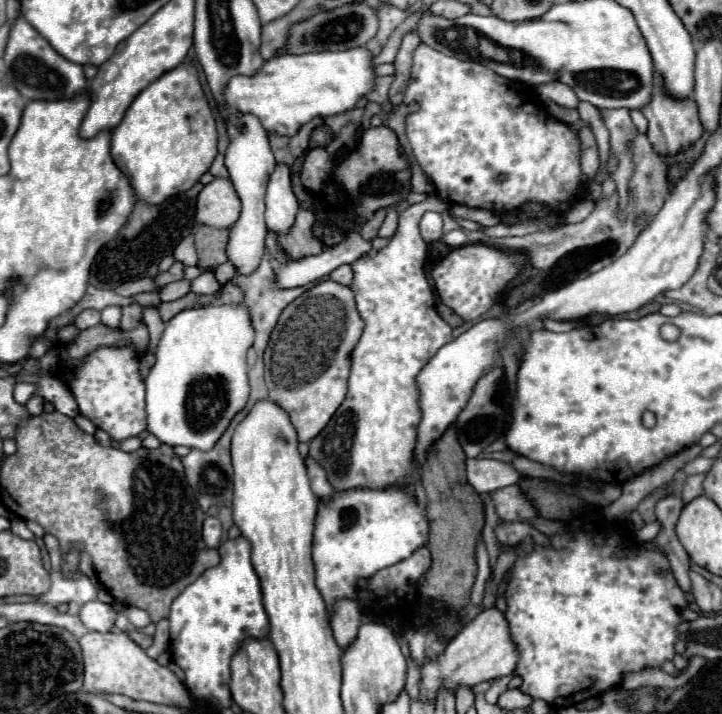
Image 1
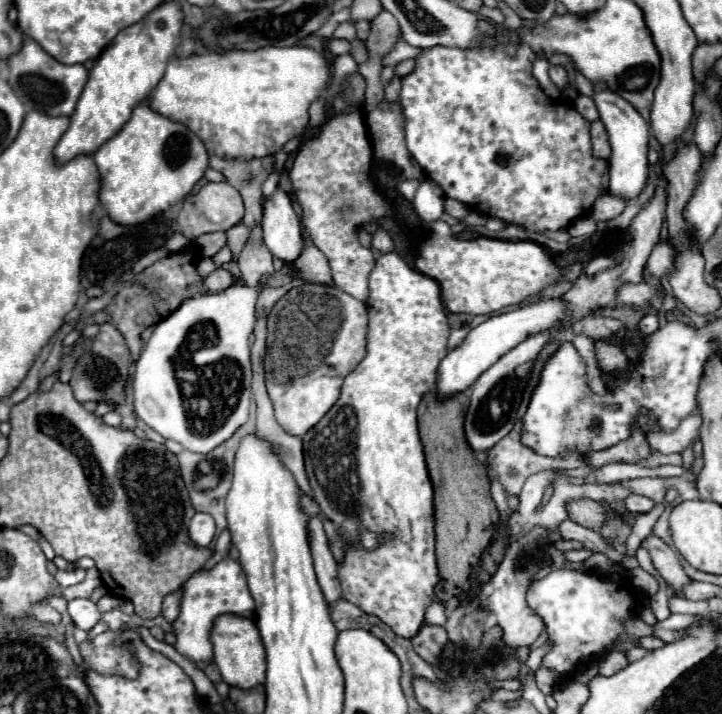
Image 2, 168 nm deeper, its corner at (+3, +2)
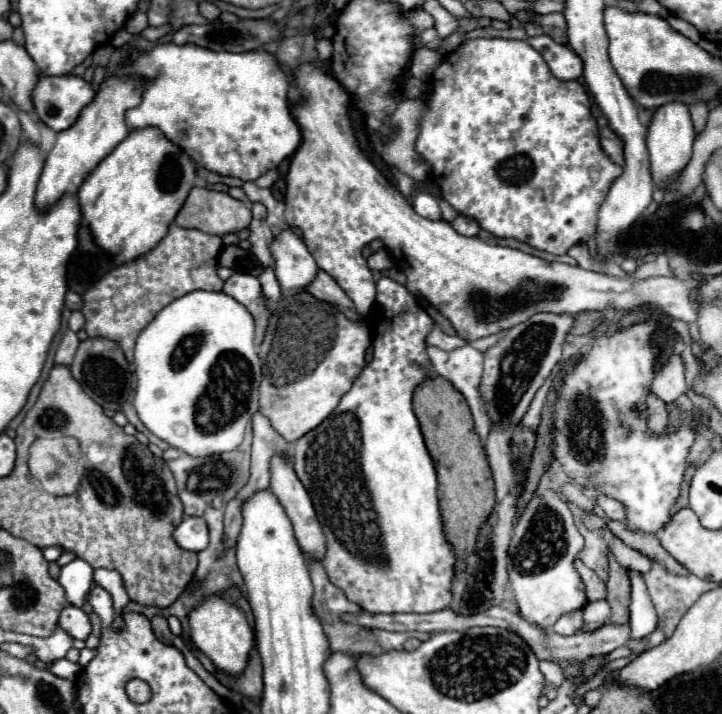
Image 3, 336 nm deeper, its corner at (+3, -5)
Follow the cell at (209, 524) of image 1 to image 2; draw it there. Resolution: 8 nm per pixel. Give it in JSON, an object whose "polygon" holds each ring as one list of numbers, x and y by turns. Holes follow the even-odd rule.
{"polygon":[[196,512,192,522,190,522,190,538,196,546,210,546,210,542,214,540,216,536,216,524,214,524,214,518,210,514,204,514,204,512]]}

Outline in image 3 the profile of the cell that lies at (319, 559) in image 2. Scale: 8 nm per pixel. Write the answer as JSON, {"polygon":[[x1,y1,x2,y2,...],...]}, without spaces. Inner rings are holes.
{"polygon":[[280,453,280,455,274,455,270,459,270,493,276,495,276,499,280,501,280,505,284,507,288,519,292,521,292,527,294,527,294,535,300,543,300,547,306,551,306,553,312,553,316,559,322,559,324,551,326,551,326,545,324,545,324,533,320,529,320,523,316,519,316,511,312,507,312,501,304,489,304,485,298,481,296,473,294,473,294,465,292,465,292,459,286,457,286,453]]}

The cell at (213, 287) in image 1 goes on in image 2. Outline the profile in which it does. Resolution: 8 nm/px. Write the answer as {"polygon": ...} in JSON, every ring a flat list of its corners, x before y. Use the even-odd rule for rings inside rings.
{"polygon":[[216,268,208,278,204,278,204,286,208,292,220,292,220,290,226,290,230,284,238,284,238,282,242,282,242,280,234,280,222,268]]}

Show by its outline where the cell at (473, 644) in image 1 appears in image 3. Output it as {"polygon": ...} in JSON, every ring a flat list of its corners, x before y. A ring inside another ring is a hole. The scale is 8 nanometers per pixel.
{"polygon":[[546,489,544,493,534,493,534,497,528,501,520,517,516,519,514,525,514,537,510,543,508,551,508,575,510,575,510,597,518,605,520,615,528,621,534,623,540,629,552,627,564,613,582,609,588,599,586,599,586,587,576,571,574,563,580,559,580,553,584,549,584,539,574,523,572,511,566,501,562,501,552,489]]}

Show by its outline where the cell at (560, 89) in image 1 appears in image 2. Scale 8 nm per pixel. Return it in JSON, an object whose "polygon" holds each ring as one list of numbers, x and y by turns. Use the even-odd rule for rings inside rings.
{"polygon":[[550,66,550,80,558,86,558,90,564,90,568,86,568,74,562,66]]}

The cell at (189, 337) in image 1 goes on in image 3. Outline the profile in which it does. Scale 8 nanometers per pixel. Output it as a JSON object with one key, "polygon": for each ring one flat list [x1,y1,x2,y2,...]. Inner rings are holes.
{"polygon":[[194,291,166,305,136,341,134,367,138,387,134,407,140,421,170,447,192,457,210,457,236,449,244,439,244,429,258,411,258,387,262,381,262,361,254,345,254,319,248,309,226,293]]}

